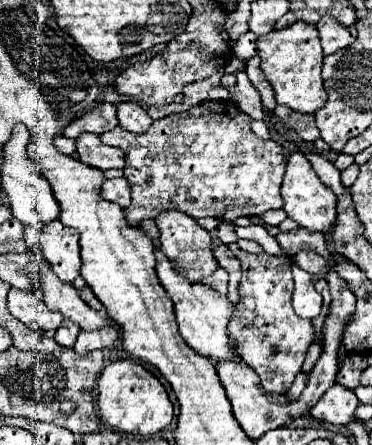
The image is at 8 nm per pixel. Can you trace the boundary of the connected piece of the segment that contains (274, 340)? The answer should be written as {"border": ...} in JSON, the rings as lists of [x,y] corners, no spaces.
{"border":[[[229,244],[229,250],[235,254],[235,258],[241,262],[243,276],[239,282],[239,302],[235,304],[235,316],[227,324],[227,332],[233,344],[233,350],[237,350],[237,356],[249,364],[261,378],[261,386],[267,392],[285,394],[289,386],[293,384],[297,372],[303,366],[307,348],[313,342],[313,324],[311,320],[303,320],[293,312],[291,306],[291,292],[293,292],[293,274],[291,274],[291,262],[285,256],[269,256],[265,252],[261,254],[247,254],[237,244]]]}

